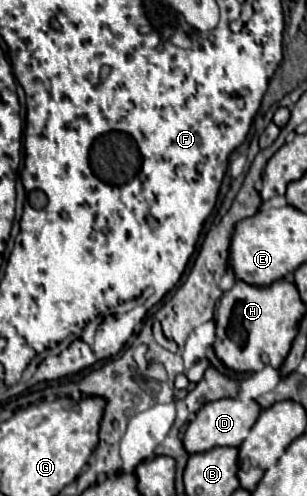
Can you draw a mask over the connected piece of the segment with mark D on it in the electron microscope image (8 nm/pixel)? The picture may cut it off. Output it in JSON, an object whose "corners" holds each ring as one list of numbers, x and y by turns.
{"corners":[[222,398,222,400,216,400,216,402,208,402,198,410,194,420,188,424,184,438,182,438,184,448,186,448,188,454,206,452,206,450,212,450,214,446,234,446,234,448,238,448,244,442,244,438,248,436,254,422,258,420,258,414,260,414,260,406,254,400]]}

